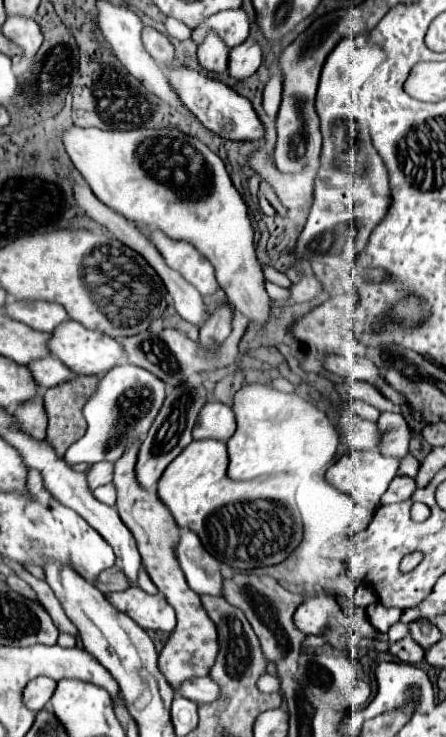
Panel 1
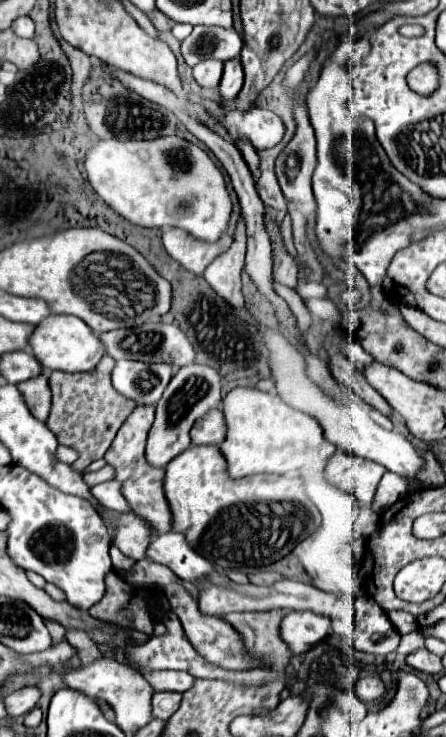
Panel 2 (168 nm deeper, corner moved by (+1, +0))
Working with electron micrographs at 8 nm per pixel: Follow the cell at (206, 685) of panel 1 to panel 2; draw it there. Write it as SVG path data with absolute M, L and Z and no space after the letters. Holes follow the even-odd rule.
M149 671L143 677L155 691L177 691L177 693L183 693L195 681L195 677L191 677L185 671Z

